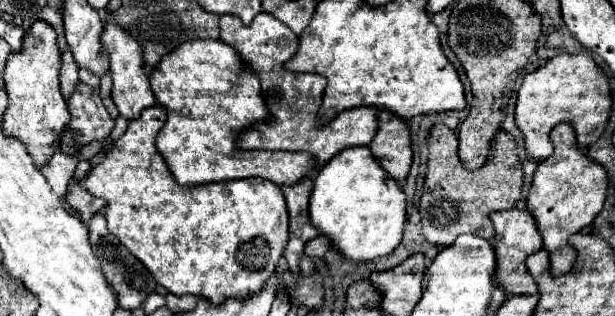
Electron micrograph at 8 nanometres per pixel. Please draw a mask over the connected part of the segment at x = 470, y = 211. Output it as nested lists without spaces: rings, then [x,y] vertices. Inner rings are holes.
[[[434,125],[426,137],[428,162],[424,189],[420,197],[422,235],[432,245],[452,245],[462,233],[474,233],[484,239],[494,237],[490,221],[492,211],[512,209],[520,201],[522,191],[522,167],[516,153],[516,143],[510,133],[498,131],[490,143],[488,161],[482,169],[466,171],[458,159],[458,139],[446,125]]]

